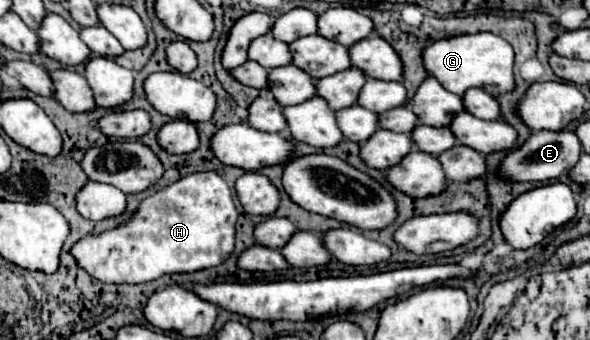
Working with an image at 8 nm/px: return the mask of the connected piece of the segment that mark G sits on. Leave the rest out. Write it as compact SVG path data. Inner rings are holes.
M491 32L455 36L453 40L437 40L433 48L425 48L425 68L429 68L429 74L441 80L449 92L457 92L459 96L469 88L479 88L493 96L507 94L515 88L513 48L507 40Z

